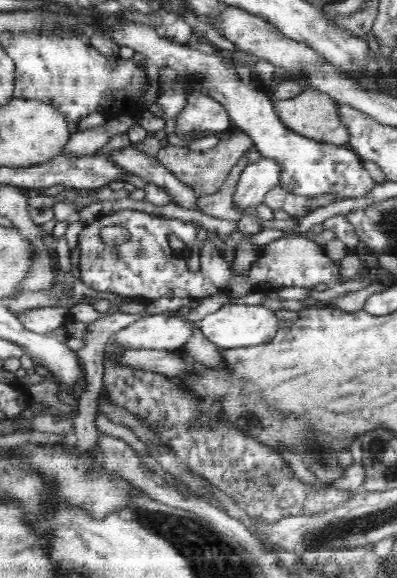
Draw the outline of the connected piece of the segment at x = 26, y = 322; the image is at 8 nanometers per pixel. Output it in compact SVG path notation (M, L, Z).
M59 305L28 309L17 313L17 318L24 329L34 334L50 334L58 330L69 317L67 308Z

